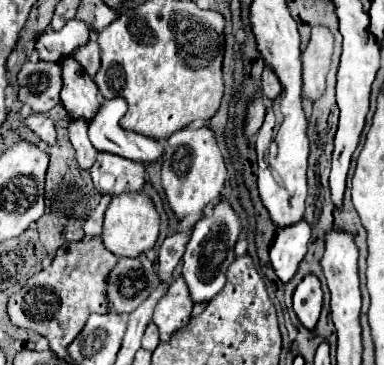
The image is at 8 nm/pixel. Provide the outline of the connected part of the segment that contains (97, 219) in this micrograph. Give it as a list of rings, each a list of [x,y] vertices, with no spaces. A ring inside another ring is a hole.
[[[104,195],[98,203],[98,209],[94,209],[92,215],[84,221],[84,225],[82,225],[84,239],[92,239],[92,237],[98,237],[102,233],[102,217],[104,217],[104,211],[106,211],[108,203],[110,203],[110,197]]]

